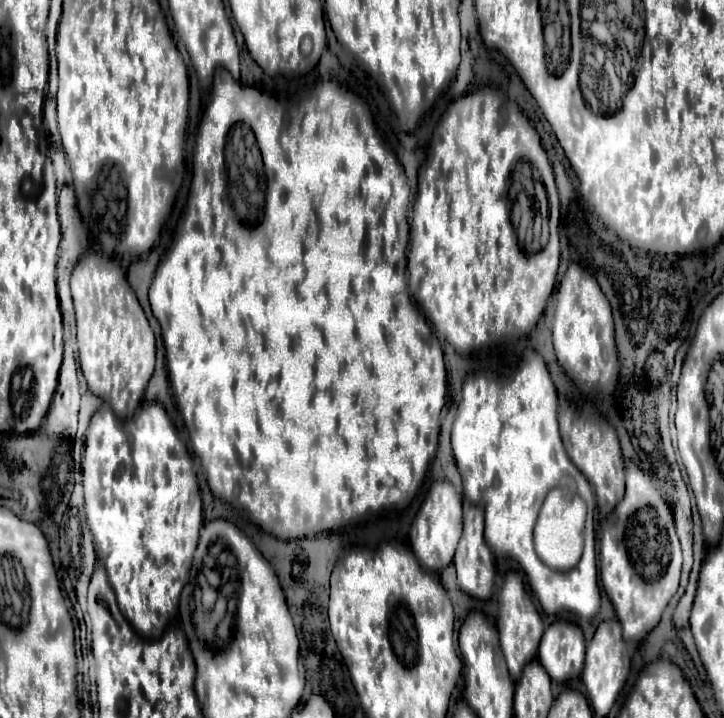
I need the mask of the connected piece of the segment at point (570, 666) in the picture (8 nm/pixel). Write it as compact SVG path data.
M553 622L539 644L539 664L557 684L581 676L585 638L581 628L571 622Z

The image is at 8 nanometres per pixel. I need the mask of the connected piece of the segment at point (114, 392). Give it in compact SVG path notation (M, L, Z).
M99 254L83 256L73 270L70 289L77 312L79 364L87 386L109 402L119 420L129 420L141 404L155 368L155 336L145 312L127 284L123 268Z

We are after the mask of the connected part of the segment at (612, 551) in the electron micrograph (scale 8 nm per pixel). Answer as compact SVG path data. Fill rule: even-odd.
M631 464L625 470L625 498L611 516L603 520L599 532L601 582L623 626L623 640L643 642L659 624L665 606L677 592L683 558L667 502L661 498L651 478L637 466Z

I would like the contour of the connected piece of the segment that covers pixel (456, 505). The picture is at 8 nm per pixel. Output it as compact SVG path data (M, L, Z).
M447 480L433 482L419 514L415 516L415 520L411 524L411 532L409 532L411 550L423 570L441 574L453 562L453 554L455 554L457 542L461 538L461 530L463 530L461 504L463 504L463 498L455 492L455 488Z

